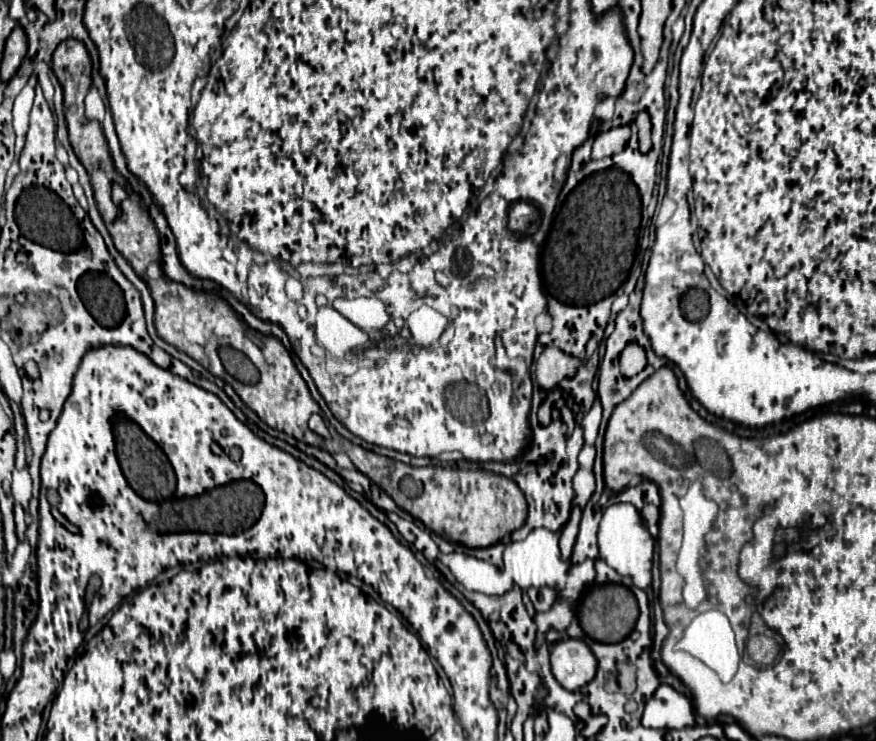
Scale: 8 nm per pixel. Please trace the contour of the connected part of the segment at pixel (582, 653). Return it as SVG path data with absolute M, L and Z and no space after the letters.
M562 639L550 651L552 675L568 689L576 691L596 675L596 657L582 639Z

